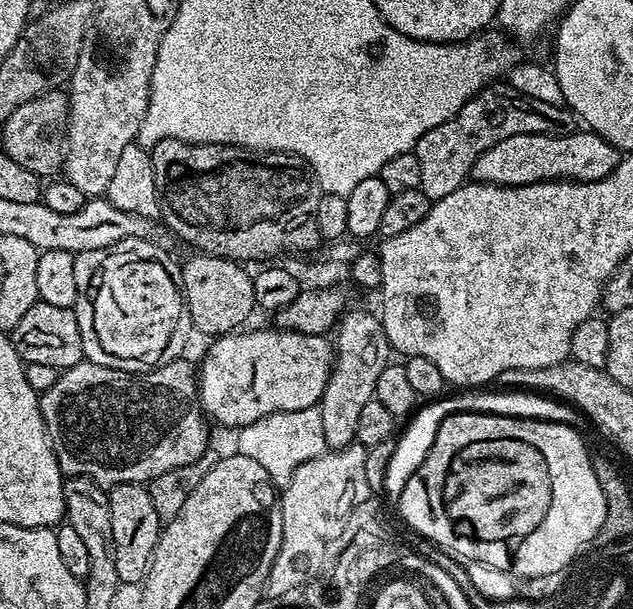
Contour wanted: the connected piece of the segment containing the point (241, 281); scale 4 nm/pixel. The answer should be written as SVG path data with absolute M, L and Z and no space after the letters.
M209 253L192 255L188 262L183 262L180 274L184 298L190 311L193 330L197 334L205 333L208 339L223 337L225 333L235 333L252 309L257 308L254 299L253 274L247 273L245 266L238 261L225 257L211 257Z

